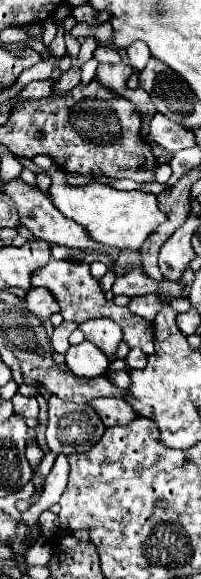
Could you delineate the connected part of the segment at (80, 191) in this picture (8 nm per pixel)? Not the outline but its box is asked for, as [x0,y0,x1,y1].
[18,157,167,250]

